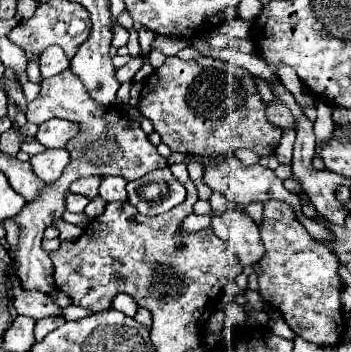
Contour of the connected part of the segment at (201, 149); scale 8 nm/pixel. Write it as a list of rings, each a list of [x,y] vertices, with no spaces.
[[[176,55],[166,57],[146,79],[138,111],[152,121],[162,143],[184,155],[234,155],[234,151],[244,147],[262,157],[272,155],[282,137],[282,131],[266,121],[264,101],[258,97],[252,75],[212,57],[190,61]]]

